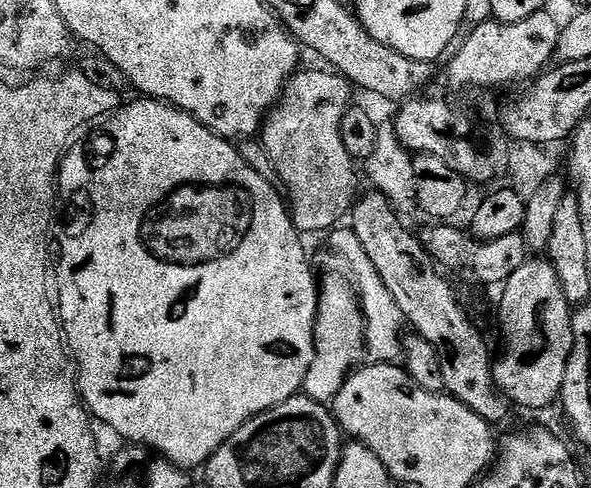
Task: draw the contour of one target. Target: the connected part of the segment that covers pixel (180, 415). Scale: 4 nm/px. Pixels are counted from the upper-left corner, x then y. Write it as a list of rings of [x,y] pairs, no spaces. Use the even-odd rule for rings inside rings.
[[[137,97],[134,103],[124,107],[125,104],[104,120],[105,131],[82,143],[74,142],[59,164],[59,199],[63,206],[57,231],[55,227],[55,307],[67,350],[75,364],[81,402],[90,416],[113,426],[122,440],[140,445],[176,467],[200,468],[243,424],[292,399],[304,388],[307,369],[311,369],[313,360],[319,279],[309,268],[302,236],[293,225],[286,200],[274,184],[259,177],[243,161],[240,150],[230,140],[207,129],[186,111],[159,99]]]

